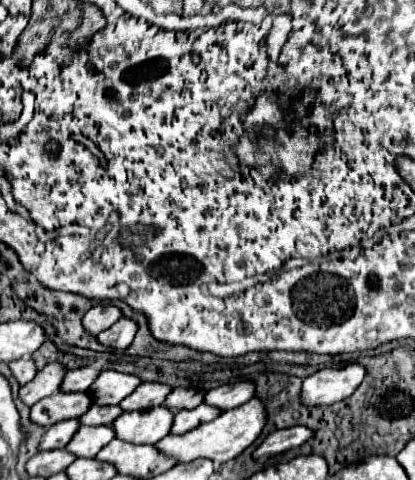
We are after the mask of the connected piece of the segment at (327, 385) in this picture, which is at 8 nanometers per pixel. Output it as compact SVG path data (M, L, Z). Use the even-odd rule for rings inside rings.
M348 364L344 368L322 368L304 380L302 402L306 402L308 406L340 402L360 386L364 374L366 368L362 364Z

